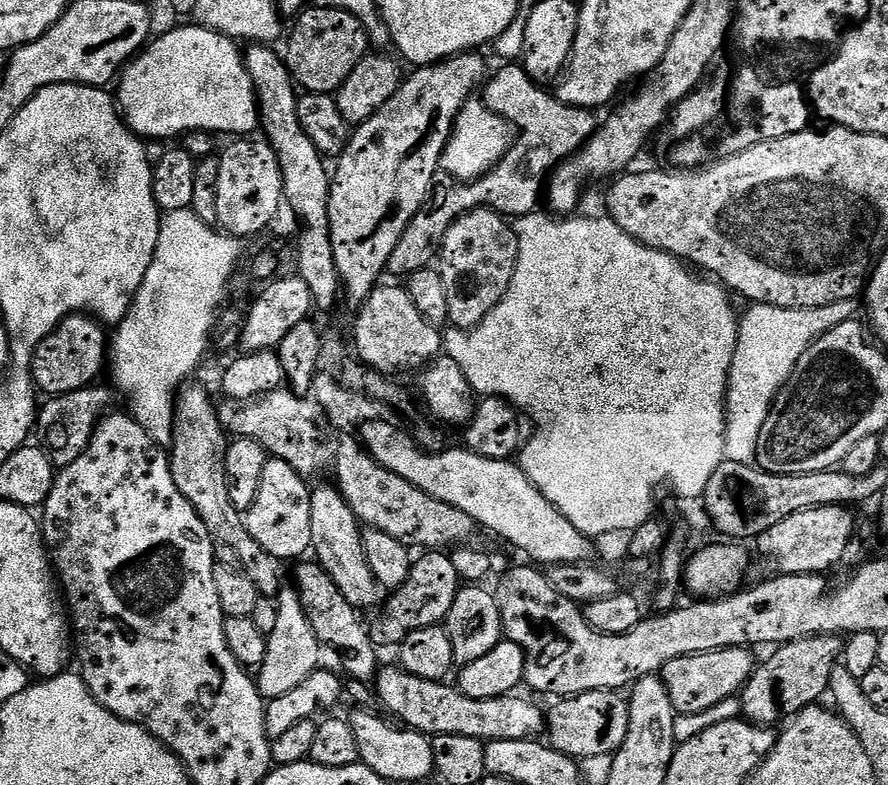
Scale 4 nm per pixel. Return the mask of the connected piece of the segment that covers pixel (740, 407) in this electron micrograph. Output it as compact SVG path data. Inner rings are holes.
M856 300L830 302L830 306L817 308L783 308L769 304L752 304L749 312L739 317L740 333L734 350L734 362L730 366L728 375L728 399L726 401L726 415L728 418L728 436L724 439L724 458L730 462L755 465L758 438L762 434L762 426L770 414L772 405L776 403L776 395L784 389L792 377L792 371L798 366L802 354L822 334L834 330L834 326L842 326L842 322L853 319L857 315Z

